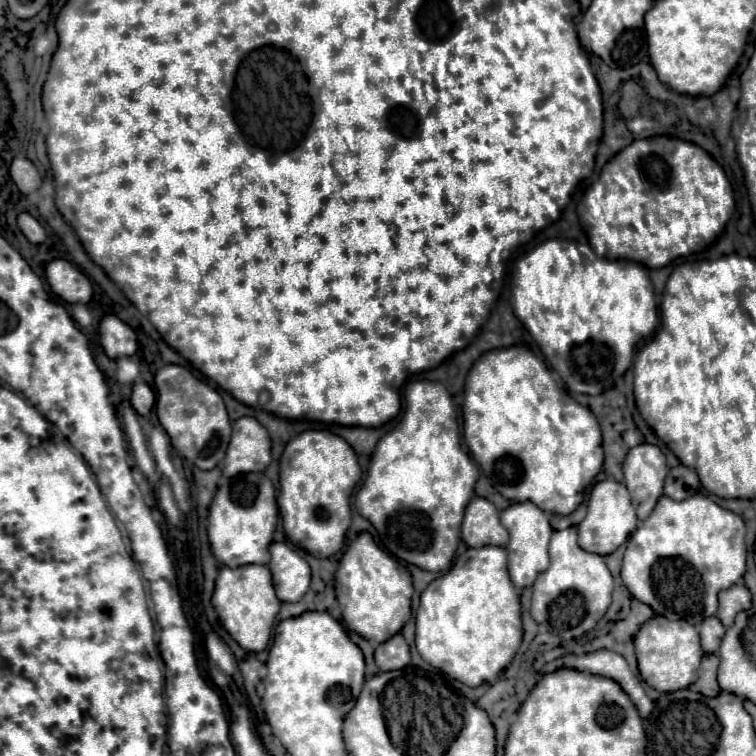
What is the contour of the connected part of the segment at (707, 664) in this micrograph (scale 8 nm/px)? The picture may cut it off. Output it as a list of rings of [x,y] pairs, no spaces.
[[[705,654],[701,660],[701,666],[699,666],[699,680],[695,684],[691,684],[689,688],[703,696],[717,696],[721,692],[721,688],[717,684],[717,666],[719,666],[719,656]]]

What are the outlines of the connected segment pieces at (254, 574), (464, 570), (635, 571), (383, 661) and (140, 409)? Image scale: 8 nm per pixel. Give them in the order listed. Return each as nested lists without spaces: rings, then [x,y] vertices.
[[[223,566],[219,570],[215,592],[211,598],[211,604],[223,624],[223,628],[229,632],[229,636],[247,652],[261,652],[267,648],[271,638],[271,628],[275,622],[275,616],[279,612],[281,602],[275,596],[275,588],[271,582],[271,572],[267,566],[243,566],[243,568],[227,568]]]
[[[485,546],[485,548],[469,548],[461,554],[451,570],[439,578],[435,578],[427,592],[421,594],[421,604],[417,610],[417,636],[415,646],[421,658],[439,668],[449,678],[463,682],[465,686],[481,686],[483,682],[493,684],[495,678],[511,664],[523,640],[521,626],[521,604],[515,586],[507,574],[507,550],[501,546]]]
[[[695,494],[683,502],[675,502],[667,496],[661,496],[651,516],[639,524],[639,528],[631,534],[627,542],[621,578],[631,596],[651,606],[655,614],[665,616],[669,620],[681,618],[697,626],[707,616],[715,616],[719,590],[729,588],[743,578],[745,560],[747,560],[745,522],[739,514],[721,508],[703,494]]]
[[[395,634],[391,640],[387,640],[375,648],[375,664],[383,672],[405,668],[409,664],[409,660],[411,660],[409,646],[401,634]]]
[[[137,382],[133,386],[133,394],[131,394],[131,406],[137,410],[137,414],[147,416],[151,412],[155,404],[155,394],[153,390],[145,384],[145,382]]]

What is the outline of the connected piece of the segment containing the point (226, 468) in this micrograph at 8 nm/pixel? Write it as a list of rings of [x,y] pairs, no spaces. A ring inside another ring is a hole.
[[[251,416],[233,422],[233,436],[223,460],[223,476],[263,472],[271,462],[271,440],[267,430]]]

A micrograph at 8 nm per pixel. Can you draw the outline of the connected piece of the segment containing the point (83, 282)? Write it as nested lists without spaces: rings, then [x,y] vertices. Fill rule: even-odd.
[[[65,258],[51,260],[47,264],[45,278],[49,282],[49,288],[69,304],[75,304],[75,302],[87,304],[93,296],[89,278]]]

